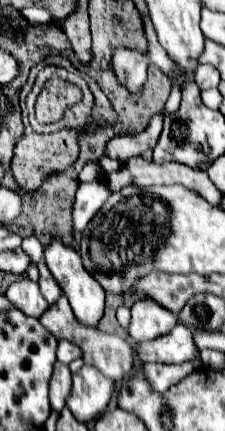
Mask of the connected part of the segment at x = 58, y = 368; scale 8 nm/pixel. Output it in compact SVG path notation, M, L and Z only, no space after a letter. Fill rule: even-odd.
M55 362L53 368L53 376L49 382L49 400L51 400L51 408L61 412L67 398L71 394L71 370L67 364Z

